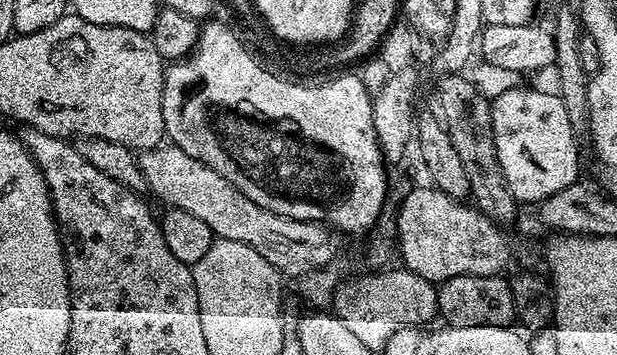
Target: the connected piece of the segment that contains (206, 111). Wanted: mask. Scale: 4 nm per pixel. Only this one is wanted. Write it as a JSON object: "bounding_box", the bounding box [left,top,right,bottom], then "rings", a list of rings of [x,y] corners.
{"bounding_box":[163,21,386,236],"rings":[[[209,21],[200,28],[195,53],[173,62],[165,69],[165,80],[163,81],[163,125],[168,142],[172,146],[183,149],[191,158],[198,159],[200,163],[206,163],[215,173],[219,173],[239,193],[251,197],[255,205],[267,209],[271,213],[279,213],[288,219],[307,219],[314,223],[328,225],[338,232],[346,231],[349,235],[364,236],[376,225],[377,213],[384,203],[386,191],[386,165],[383,162],[381,147],[375,137],[375,125],[373,124],[372,107],[374,96],[363,85],[360,74],[341,75],[338,79],[330,78],[321,87],[321,91],[301,91],[301,87],[289,87],[289,83],[277,83],[277,79],[265,75],[257,62],[251,62],[251,53],[237,47],[240,39],[236,36],[233,27],[224,27],[221,23]]]}

